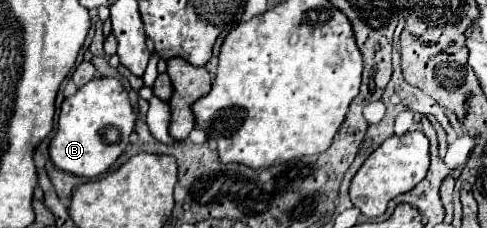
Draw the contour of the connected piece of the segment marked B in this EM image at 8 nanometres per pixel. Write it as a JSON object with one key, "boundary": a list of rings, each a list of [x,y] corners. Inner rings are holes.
{"boundary":[[[92,79],[88,85],[78,89],[72,97],[64,99],[58,117],[58,131],[50,141],[50,159],[52,163],[72,175],[94,179],[106,173],[116,159],[124,153],[126,145],[130,143],[128,137],[134,131],[136,113],[130,105],[128,91],[118,79]],[[106,129],[118,129],[120,139],[116,143],[106,141]]]}

